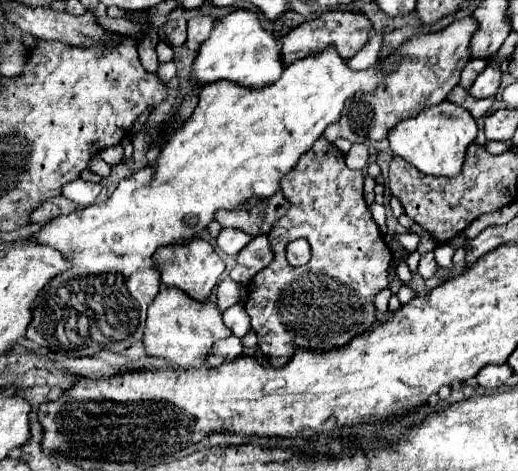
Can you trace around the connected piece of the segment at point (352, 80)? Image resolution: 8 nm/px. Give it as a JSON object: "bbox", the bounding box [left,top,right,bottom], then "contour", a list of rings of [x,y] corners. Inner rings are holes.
{"bbox":[26,47,384,357],"contour":[[[328,47],[326,53],[320,53],[320,55],[314,55],[314,57],[306,57],[306,59],[300,59],[300,61],[294,61],[292,65],[288,65],[282,71],[282,75],[280,75],[278,81],[274,81],[272,85],[268,85],[264,89],[244,89],[244,87],[232,85],[228,81],[218,81],[216,85],[202,87],[200,101],[198,101],[198,107],[194,109],[192,117],[186,119],[182,123],[182,127],[168,137],[168,141],[166,141],[168,145],[162,147],[162,153],[158,155],[158,159],[156,159],[154,165],[146,165],[140,171],[136,171],[134,175],[122,179],[108,201],[104,201],[100,205],[90,205],[90,207],[84,207],[84,209],[76,209],[70,215],[60,215],[60,217],[52,219],[50,223],[46,223],[40,231],[36,231],[30,237],[32,241],[38,241],[40,245],[50,245],[50,247],[58,249],[72,267],[68,271],[56,275],[52,281],[48,281],[44,285],[44,289],[40,289],[38,297],[32,303],[32,321],[30,321],[28,329],[26,329],[26,339],[32,341],[38,347],[44,347],[44,349],[48,349],[52,353],[60,353],[64,357],[82,357],[82,347],[86,351],[102,351],[102,349],[108,349],[108,351],[126,351],[130,345],[142,341],[146,309],[152,303],[152,299],[156,297],[156,293],[158,293],[158,289],[154,289],[154,267],[152,267],[152,255],[154,255],[154,251],[158,247],[166,247],[166,245],[186,245],[190,239],[194,239],[200,231],[204,231],[214,221],[214,215],[220,209],[226,209],[226,211],[228,209],[240,209],[242,205],[252,207],[258,201],[272,197],[278,191],[278,183],[284,177],[284,173],[288,173],[288,169],[292,169],[296,165],[296,161],[300,159],[300,155],[304,155],[312,147],[312,143],[324,133],[324,129],[328,125],[332,125],[332,123],[336,123],[340,119],[340,113],[344,109],[346,99],[352,97],[358,91],[366,91],[368,93],[368,91],[376,89],[376,85],[382,79],[384,79],[384,73],[380,73],[376,67],[372,67],[368,71],[350,71],[346,67],[346,61],[336,53],[336,49]]]}

